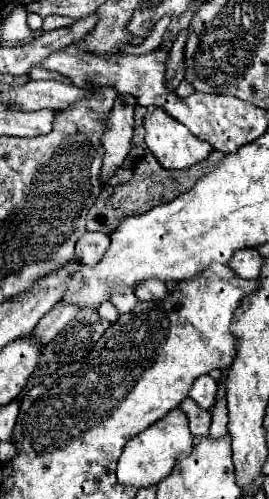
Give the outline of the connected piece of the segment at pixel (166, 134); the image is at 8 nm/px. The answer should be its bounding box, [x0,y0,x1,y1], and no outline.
[144,108,212,168]

